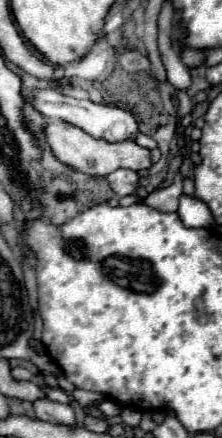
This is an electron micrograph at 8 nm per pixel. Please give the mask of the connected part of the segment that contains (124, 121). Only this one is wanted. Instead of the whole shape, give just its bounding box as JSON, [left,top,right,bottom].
[33,86,139,142]

